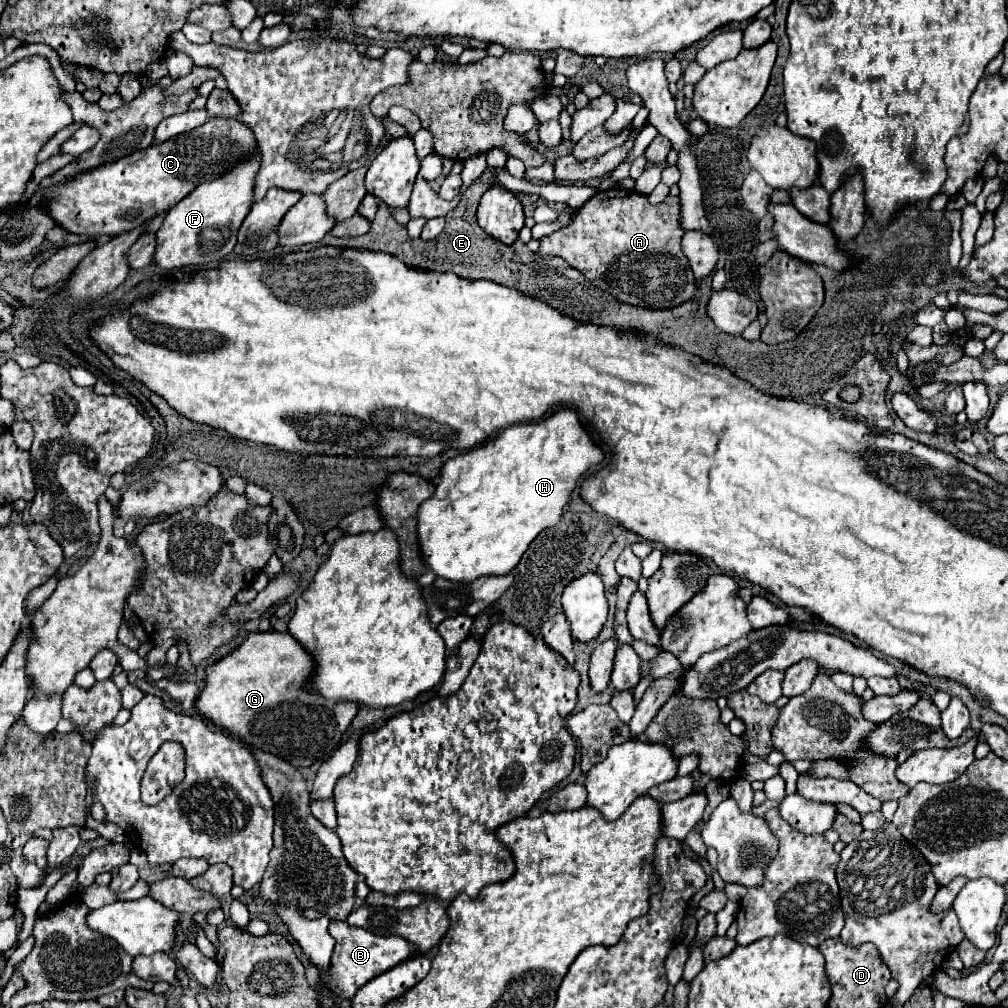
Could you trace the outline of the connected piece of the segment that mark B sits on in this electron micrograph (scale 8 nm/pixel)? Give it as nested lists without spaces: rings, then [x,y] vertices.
[[[330,921],[328,931],[336,939],[336,947],[334,947],[328,971],[326,969],[320,971],[320,981],[332,993],[336,993],[336,989],[338,989],[340,999],[352,999],[354,993],[364,983],[368,983],[370,979],[378,977],[380,973],[388,971],[390,967],[394,967],[418,953],[418,949],[412,947],[406,939],[400,939],[396,935],[374,935],[366,929],[352,927],[346,921]]]

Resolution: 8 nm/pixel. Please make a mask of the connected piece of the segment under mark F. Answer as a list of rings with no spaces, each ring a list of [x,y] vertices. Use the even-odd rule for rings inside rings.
[[[260,155],[228,171],[224,179],[202,183],[200,187],[196,187],[196,191],[192,191],[192,195],[188,195],[188,199],[182,199],[176,207],[172,207],[172,211],[166,213],[160,229],[156,231],[154,265],[160,269],[180,269],[188,265],[202,265],[202,269],[218,267],[222,259],[232,253],[238,227],[250,211],[254,175],[258,167]]]

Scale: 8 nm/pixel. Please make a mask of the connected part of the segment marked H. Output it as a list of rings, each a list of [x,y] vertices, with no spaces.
[[[562,407],[546,421],[512,425],[490,443],[446,461],[440,469],[434,495],[420,503],[416,511],[418,545],[424,567],[436,577],[456,583],[470,583],[488,575],[508,575],[518,565],[532,539],[542,529],[560,521],[562,507],[568,503],[576,481],[602,459],[602,449],[588,437],[576,411]]]

